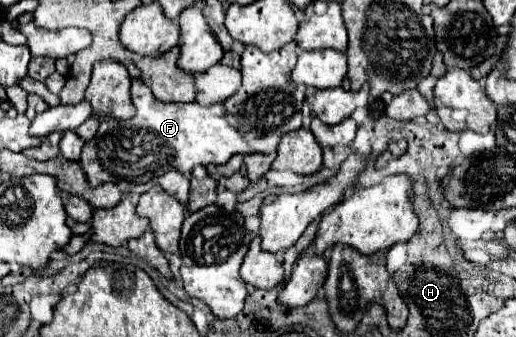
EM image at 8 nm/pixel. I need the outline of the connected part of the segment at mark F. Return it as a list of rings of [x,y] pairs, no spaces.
[[[132,79],[130,93],[132,93],[132,103],[136,107],[136,115],[128,121],[114,119],[112,115],[110,117],[100,115],[98,117],[100,127],[96,135],[84,143],[80,165],[92,187],[100,187],[102,183],[132,183],[132,185],[148,183],[154,177],[168,173],[170,169],[176,169],[180,173],[190,173],[196,165],[210,165],[210,163],[220,165],[236,153],[240,155],[252,153],[248,143],[242,139],[242,135],[228,125],[226,109],[222,105],[202,107],[198,103],[162,103],[152,95],[152,91],[140,79]]]

